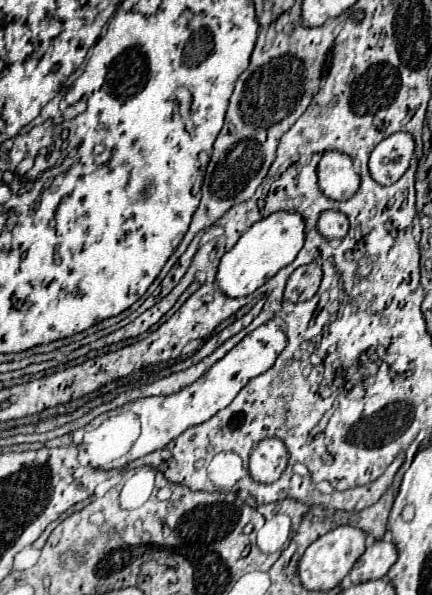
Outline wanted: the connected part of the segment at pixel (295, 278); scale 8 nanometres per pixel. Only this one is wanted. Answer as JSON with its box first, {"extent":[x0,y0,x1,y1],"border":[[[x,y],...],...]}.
{"extent":[284,262,322,302],"border":[[[312,262],[306,266],[298,266],[288,278],[284,298],[290,302],[310,300],[316,294],[320,280],[322,280],[322,268],[318,264]]]}

